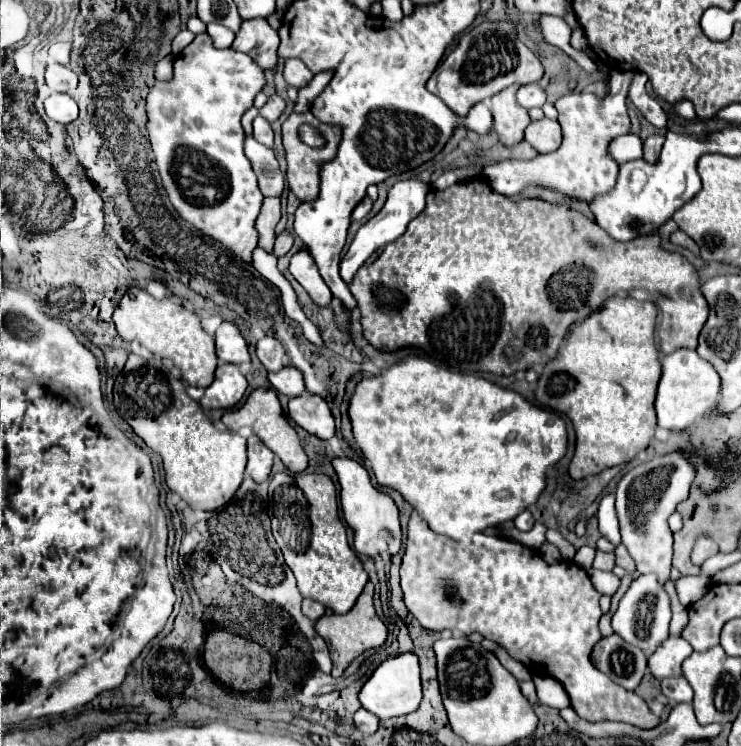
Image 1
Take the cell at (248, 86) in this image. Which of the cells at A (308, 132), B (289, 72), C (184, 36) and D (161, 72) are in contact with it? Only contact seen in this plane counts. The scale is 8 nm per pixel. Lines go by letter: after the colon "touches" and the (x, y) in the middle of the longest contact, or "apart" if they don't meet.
A: apart
B: apart
C: touches (186, 45)
D: touches (172, 72)

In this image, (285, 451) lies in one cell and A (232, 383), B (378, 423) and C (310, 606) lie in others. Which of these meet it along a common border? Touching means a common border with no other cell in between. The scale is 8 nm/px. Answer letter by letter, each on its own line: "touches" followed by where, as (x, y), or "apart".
A: touches (229, 409)
B: apart
C: apart

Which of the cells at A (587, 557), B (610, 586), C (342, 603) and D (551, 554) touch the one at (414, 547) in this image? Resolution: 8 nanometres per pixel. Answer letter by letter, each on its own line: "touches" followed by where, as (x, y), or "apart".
A: touches (579, 566)
B: touches (592, 584)
C: apart
D: touches (547, 562)

